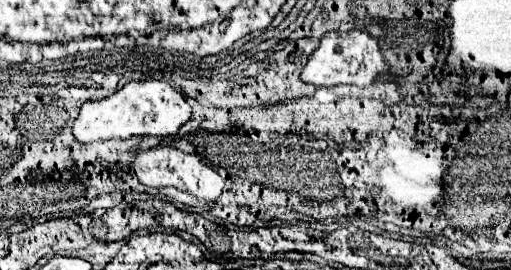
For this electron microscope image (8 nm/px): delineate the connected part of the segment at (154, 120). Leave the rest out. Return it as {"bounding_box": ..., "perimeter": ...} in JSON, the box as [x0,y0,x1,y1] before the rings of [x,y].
{"bounding_box":[73,80,191,140],"perimeter":[[[137,80],[125,84],[113,96],[83,104],[81,116],[73,128],[77,140],[109,140],[109,138],[129,138],[135,134],[153,134],[153,136],[175,136],[179,128],[191,118],[191,108],[185,98],[167,82],[161,80]]]}

